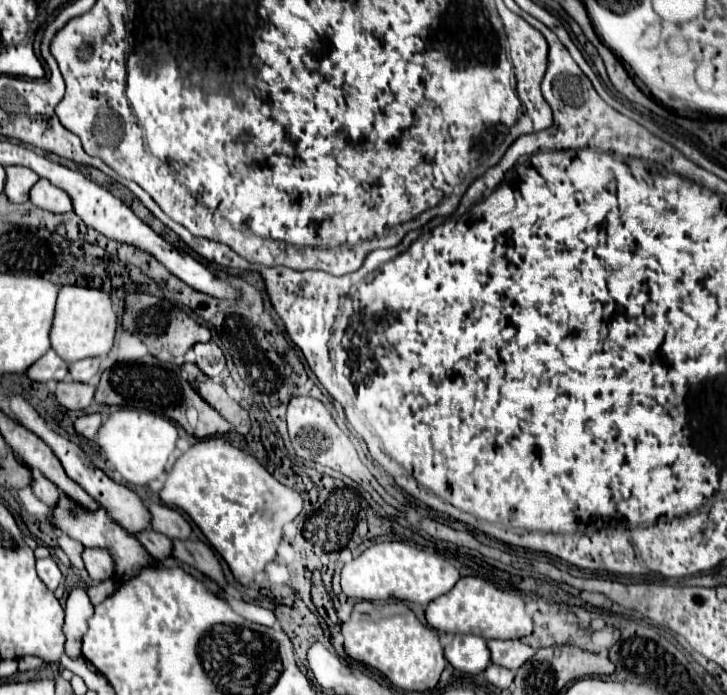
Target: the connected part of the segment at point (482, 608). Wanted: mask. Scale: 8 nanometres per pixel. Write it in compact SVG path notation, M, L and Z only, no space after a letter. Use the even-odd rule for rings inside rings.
M476 576L460 578L458 584L446 596L438 596L438 600L432 600L426 606L426 622L440 632L478 634L484 640L518 640L532 634L534 628L532 618L526 614L524 600L520 596L498 590L496 586Z

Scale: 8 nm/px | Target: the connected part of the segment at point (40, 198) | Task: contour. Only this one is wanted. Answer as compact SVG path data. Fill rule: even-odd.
M38 180L32 190L30 190L30 202L42 210L54 212L54 214L64 214L72 210L72 202L68 194L48 180Z

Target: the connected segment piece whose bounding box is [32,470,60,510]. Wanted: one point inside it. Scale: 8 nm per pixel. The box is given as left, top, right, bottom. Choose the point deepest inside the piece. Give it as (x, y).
(44, 489)

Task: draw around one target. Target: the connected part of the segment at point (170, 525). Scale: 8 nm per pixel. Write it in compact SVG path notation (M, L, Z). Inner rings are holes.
M148 504L148 510L152 512L152 528L156 532L162 532L170 540L188 540L192 536L190 524L174 508L164 504Z

